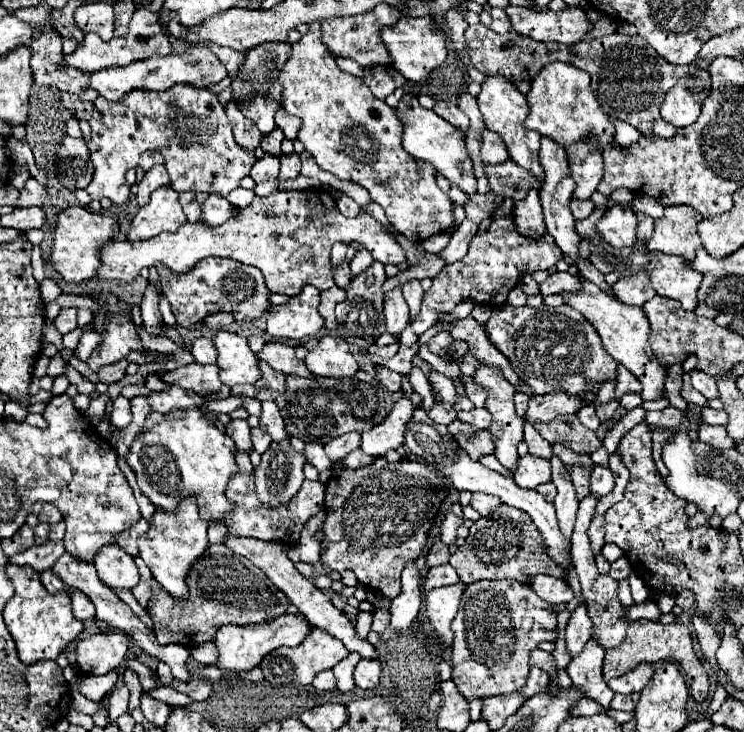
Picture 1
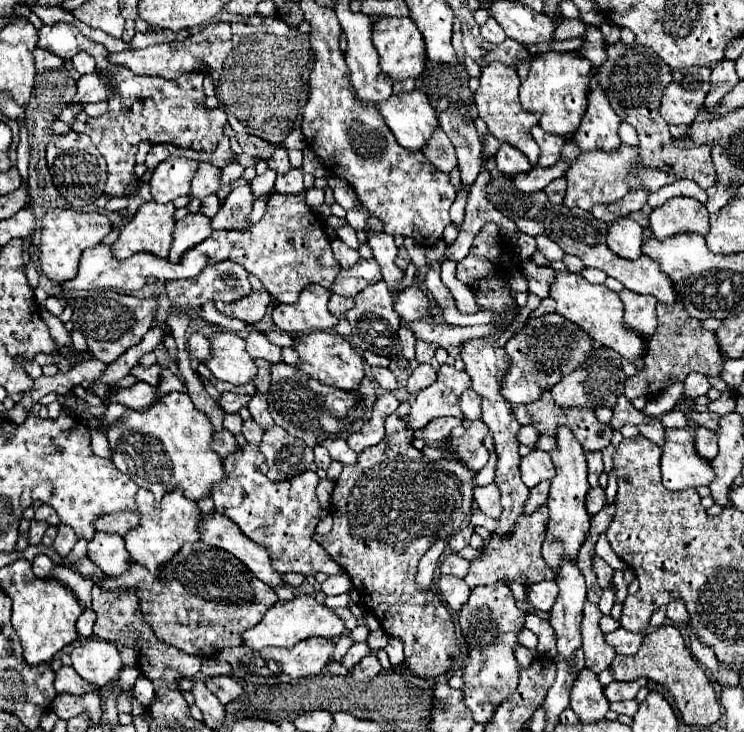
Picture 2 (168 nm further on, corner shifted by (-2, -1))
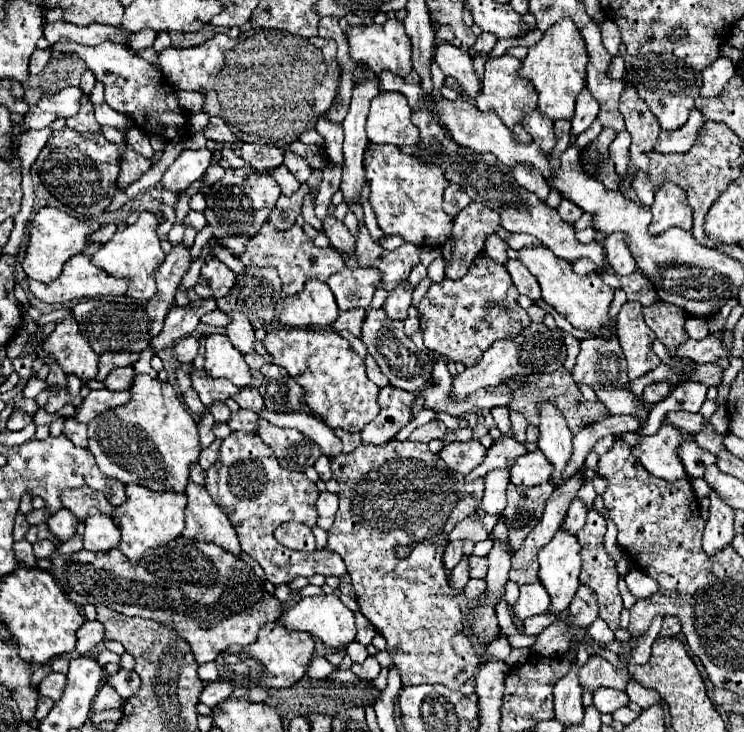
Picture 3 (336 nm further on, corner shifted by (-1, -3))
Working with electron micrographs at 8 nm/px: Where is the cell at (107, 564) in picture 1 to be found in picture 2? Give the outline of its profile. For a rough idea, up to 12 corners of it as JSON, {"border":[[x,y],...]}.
{"border":[[95,532],[87,556],[105,574],[119,576],[129,554],[119,534]]}

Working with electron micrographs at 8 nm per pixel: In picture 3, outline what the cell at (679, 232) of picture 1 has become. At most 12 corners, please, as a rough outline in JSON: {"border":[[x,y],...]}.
{"border":[[662,184],[650,210],[648,232],[672,226],[692,230],[688,196],[676,184]]}

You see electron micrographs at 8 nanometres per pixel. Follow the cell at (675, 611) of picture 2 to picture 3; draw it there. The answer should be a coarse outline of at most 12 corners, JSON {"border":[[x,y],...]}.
{"border":[[664,616],[660,636],[676,636],[682,630],[676,616]]}

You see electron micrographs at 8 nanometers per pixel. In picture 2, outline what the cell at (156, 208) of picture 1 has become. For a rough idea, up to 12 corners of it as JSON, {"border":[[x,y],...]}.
{"border":[[145,202],[111,252],[167,258],[173,202]]}

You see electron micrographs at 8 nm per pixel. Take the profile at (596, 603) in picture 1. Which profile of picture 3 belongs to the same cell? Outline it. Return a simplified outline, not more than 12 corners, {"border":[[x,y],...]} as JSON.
{"border":[[592,654],[580,668],[582,688],[624,690],[632,678],[626,670]]}

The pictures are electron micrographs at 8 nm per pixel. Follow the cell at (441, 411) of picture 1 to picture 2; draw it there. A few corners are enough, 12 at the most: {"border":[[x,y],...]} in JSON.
{"border":[[453,416],[435,418],[415,438],[429,444],[441,444],[455,426]]}

